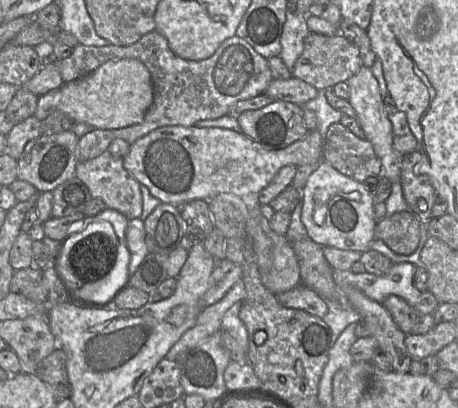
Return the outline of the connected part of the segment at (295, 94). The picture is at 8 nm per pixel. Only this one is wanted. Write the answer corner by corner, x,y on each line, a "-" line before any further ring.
291,76
289,79
272,80
264,92
276,101
287,101
304,105
314,99
319,90
305,81

